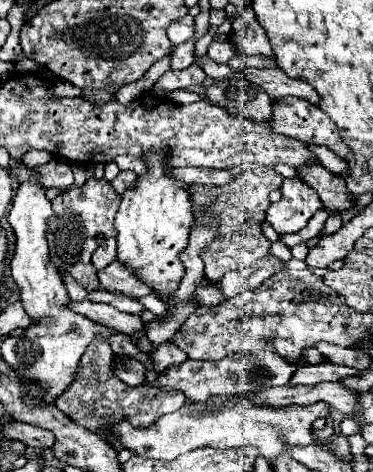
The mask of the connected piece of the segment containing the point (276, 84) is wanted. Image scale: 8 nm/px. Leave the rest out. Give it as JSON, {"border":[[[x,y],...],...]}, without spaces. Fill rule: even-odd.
{"border":[[[274,67],[274,69],[244,69],[242,71],[246,79],[250,79],[254,85],[258,85],[270,99],[278,99],[278,97],[286,97],[286,95],[294,95],[300,99],[306,99],[314,105],[318,105],[318,93],[312,85],[300,81],[300,79],[290,79],[286,77],[286,73],[282,73],[282,69]]]}

